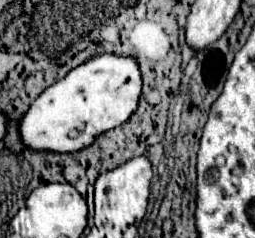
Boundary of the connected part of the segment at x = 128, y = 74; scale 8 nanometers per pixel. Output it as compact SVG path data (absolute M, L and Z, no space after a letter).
M108 53L96 55L34 99L30 111L26 111L22 123L18 123L20 139L34 151L74 153L90 147L100 133L128 121L128 117L136 111L140 89L140 69L132 57Z

